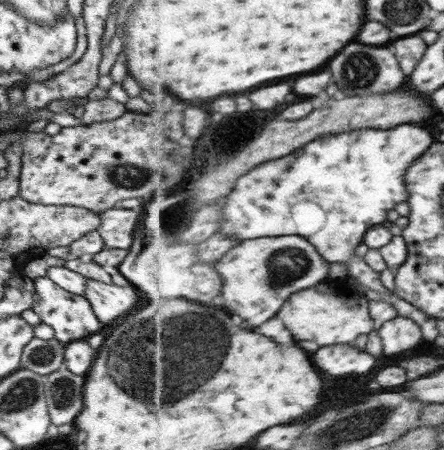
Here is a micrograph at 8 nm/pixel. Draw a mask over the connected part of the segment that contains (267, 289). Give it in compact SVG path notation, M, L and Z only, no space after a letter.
M301 235L265 237L241 241L225 258L217 262L223 275L225 306L249 318L253 326L263 326L281 312L289 296L327 281L329 262L318 247Z

